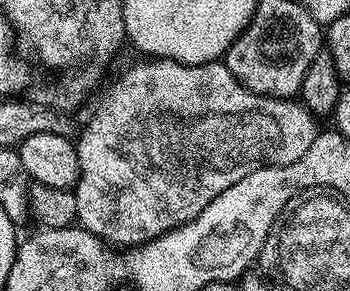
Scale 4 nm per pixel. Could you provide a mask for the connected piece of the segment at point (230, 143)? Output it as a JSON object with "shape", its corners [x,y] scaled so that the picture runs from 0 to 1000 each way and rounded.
{"shape":[[[434,203],[431,210],[400,210],[371,234],[320,306],[300,326],[297,344],[274,368],[274,385],[251,409],[229,478],[214,481],[217,522],[223,526],[223,567],[229,570],[229,619],[217,625],[217,746],[226,777],[243,780],[249,794],[297,825],[311,842],[329,842],[343,856],[394,849],[403,835],[426,835],[431,821],[449,821],[454,808],[474,804],[523,766],[540,766],[623,663],[646,663],[669,622],[691,622],[703,595],[726,595],[726,581],[751,574],[803,574],[829,553],[851,553],[886,498],[897,498],[909,460],[906,399],[869,371],[866,354],[843,337],[786,340],[757,326],[729,326],[714,306],[703,306],[674,275],[669,251],[637,216],[580,216],[577,223],[531,223],[483,203]]]}

